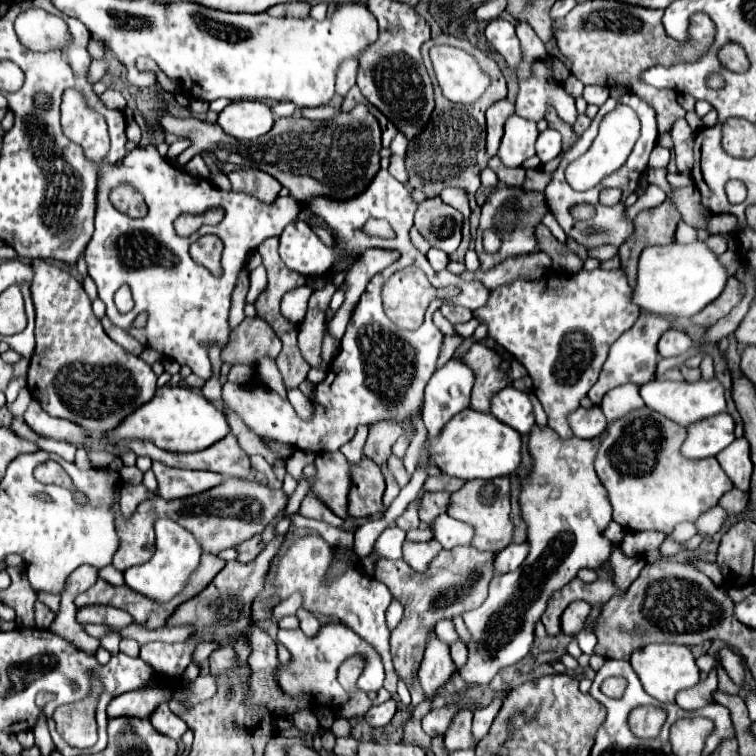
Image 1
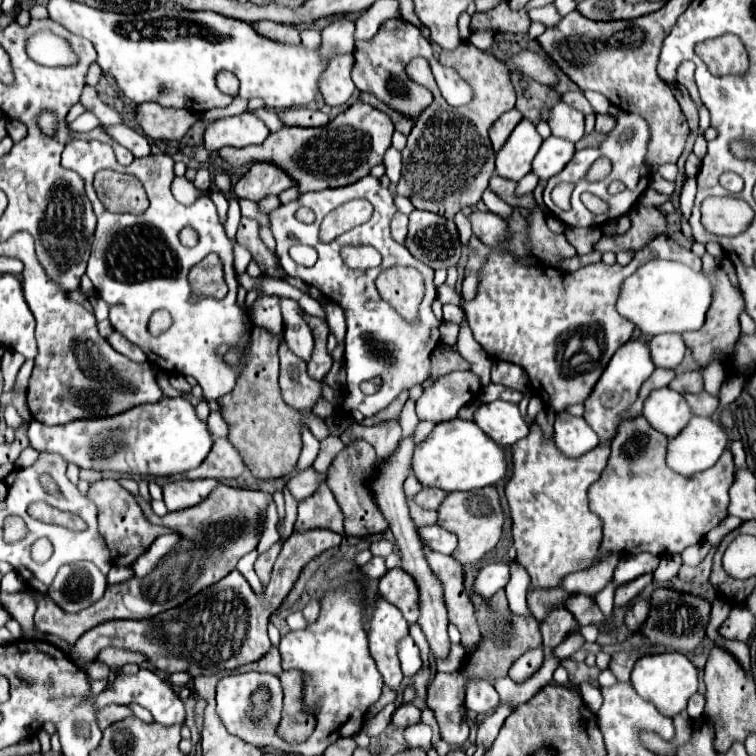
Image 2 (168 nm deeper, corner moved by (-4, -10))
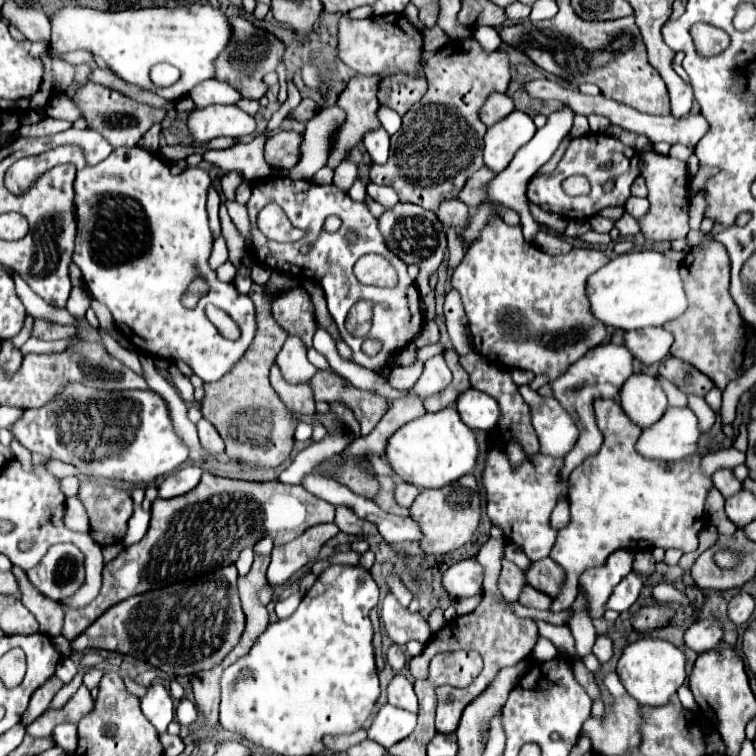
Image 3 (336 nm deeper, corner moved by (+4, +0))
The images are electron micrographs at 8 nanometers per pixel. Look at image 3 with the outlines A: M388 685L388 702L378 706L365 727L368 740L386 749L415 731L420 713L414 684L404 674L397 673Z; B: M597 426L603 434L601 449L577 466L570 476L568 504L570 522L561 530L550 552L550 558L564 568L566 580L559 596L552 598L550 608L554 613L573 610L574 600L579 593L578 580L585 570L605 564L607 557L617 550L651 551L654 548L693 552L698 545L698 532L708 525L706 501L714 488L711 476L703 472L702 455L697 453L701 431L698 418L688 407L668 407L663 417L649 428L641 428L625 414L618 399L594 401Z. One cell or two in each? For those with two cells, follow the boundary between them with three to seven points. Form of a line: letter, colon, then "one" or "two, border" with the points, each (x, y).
A: two, border (387, 703), (402, 708), (417, 715)
B: two, border (644, 428), (639, 434), (635, 449), (645, 457), (669, 461), (697, 454)

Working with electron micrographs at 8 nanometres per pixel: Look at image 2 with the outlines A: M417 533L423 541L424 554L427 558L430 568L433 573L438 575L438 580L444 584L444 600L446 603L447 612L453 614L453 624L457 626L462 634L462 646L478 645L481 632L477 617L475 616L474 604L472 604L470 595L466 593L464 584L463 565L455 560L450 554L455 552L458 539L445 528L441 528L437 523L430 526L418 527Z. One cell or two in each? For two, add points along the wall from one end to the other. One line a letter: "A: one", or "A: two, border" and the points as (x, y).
A: two, border (423, 544), (431, 550), (449, 555)

